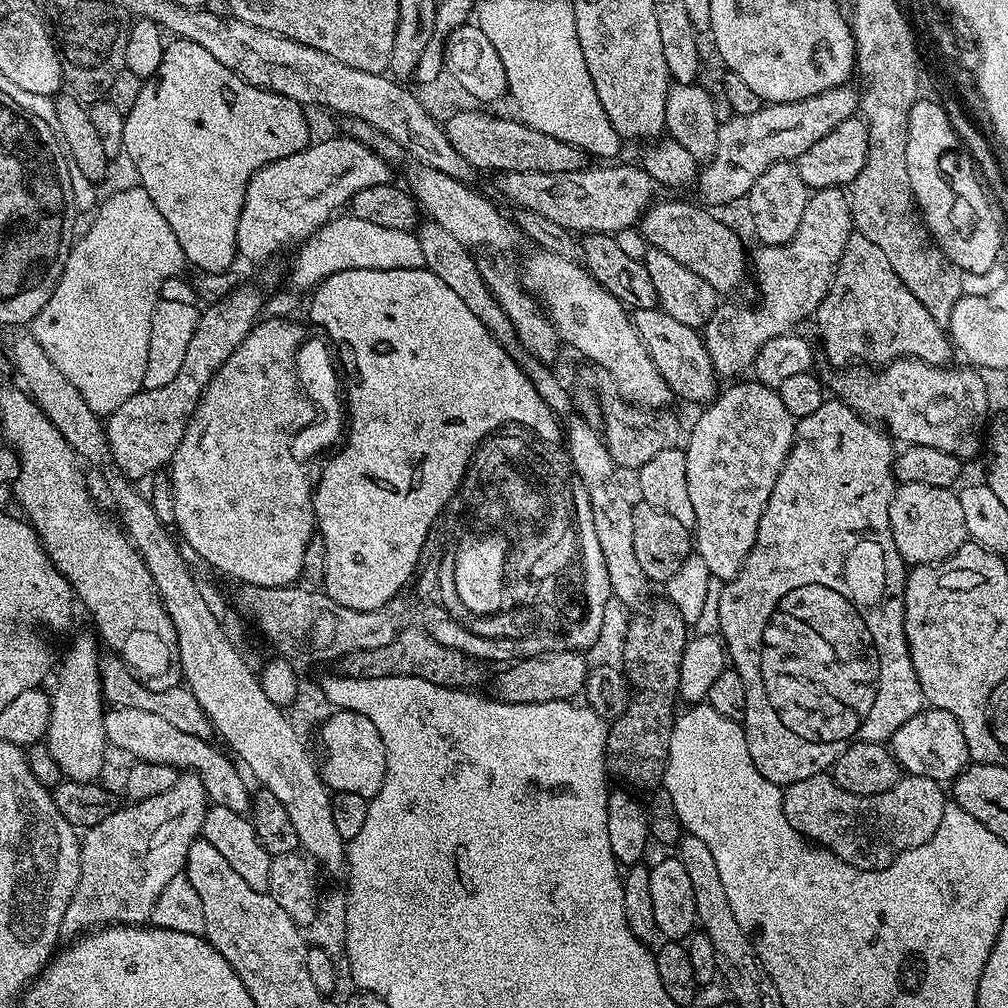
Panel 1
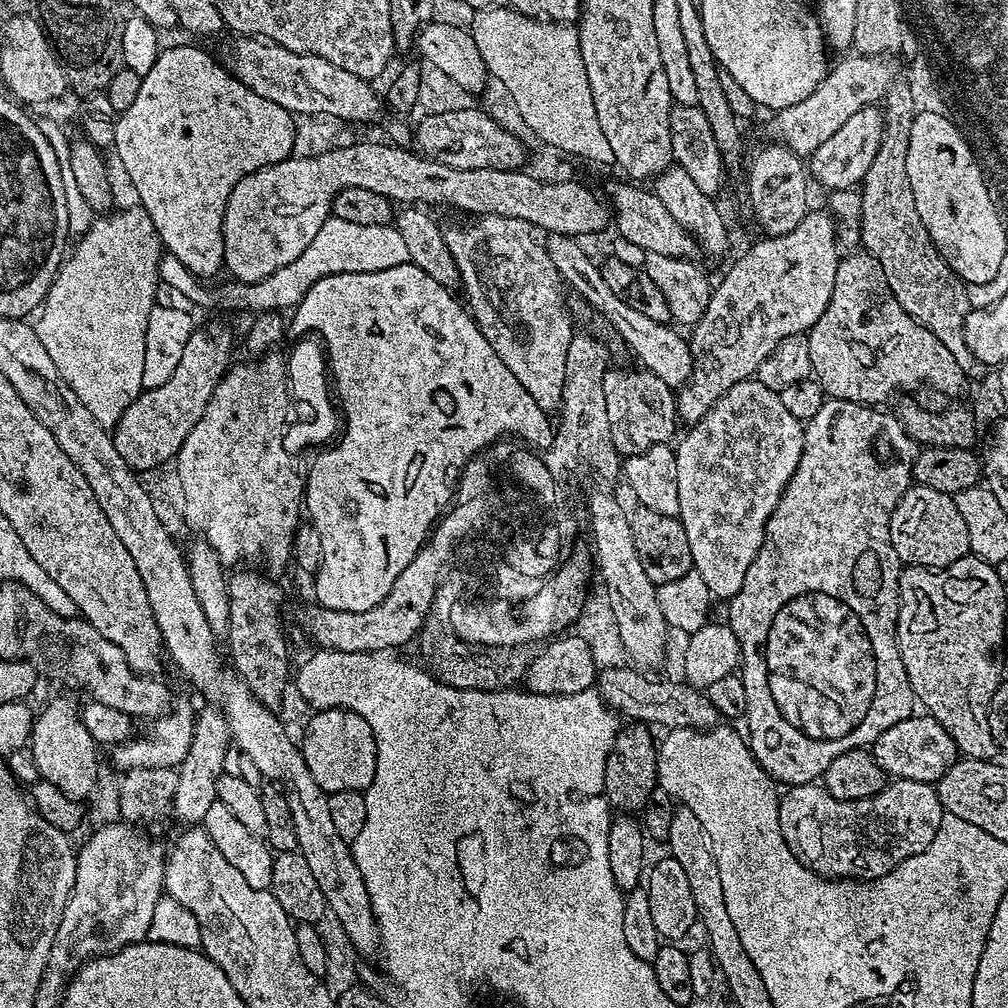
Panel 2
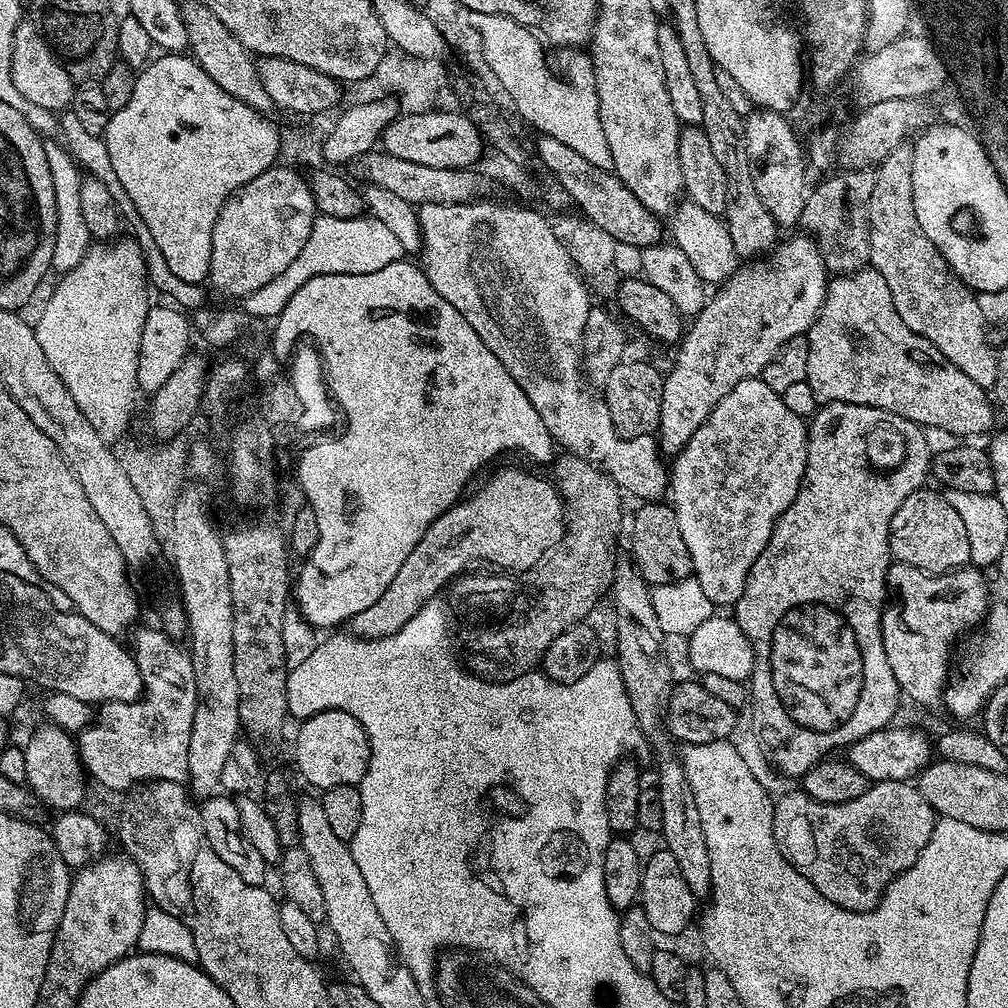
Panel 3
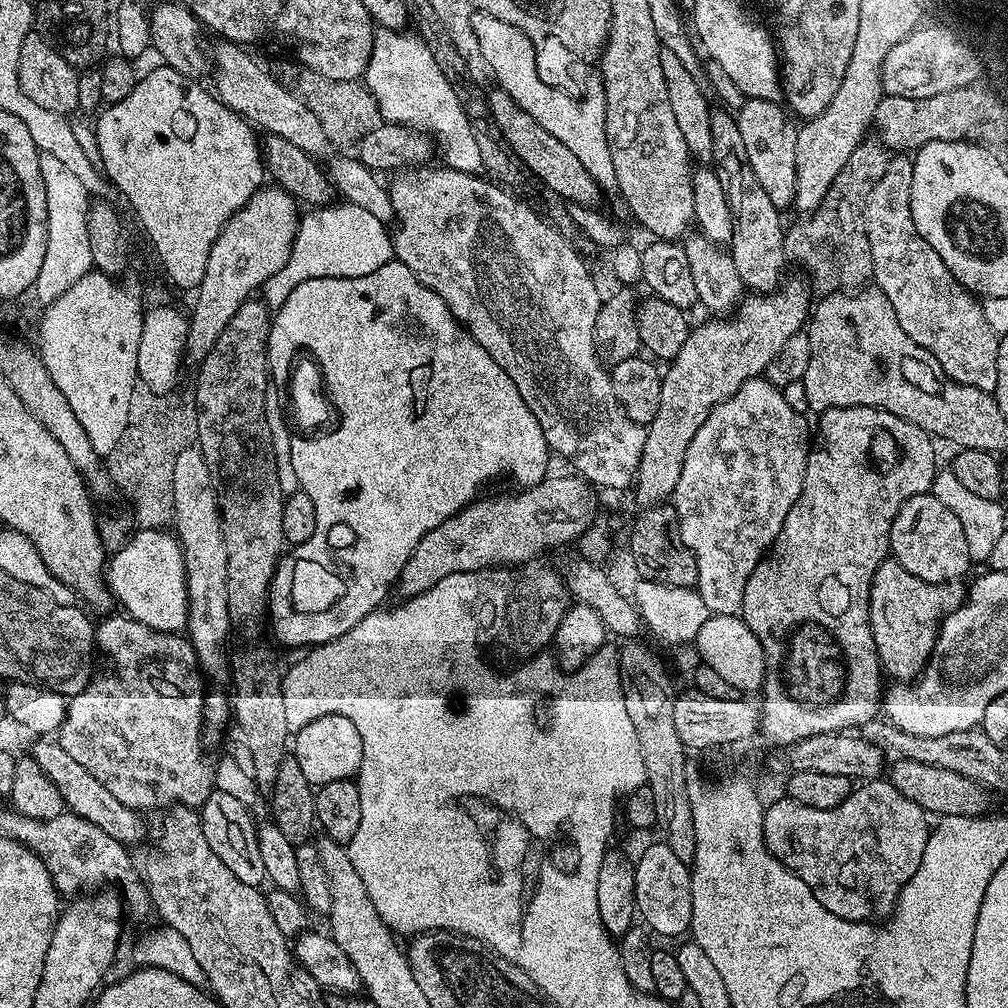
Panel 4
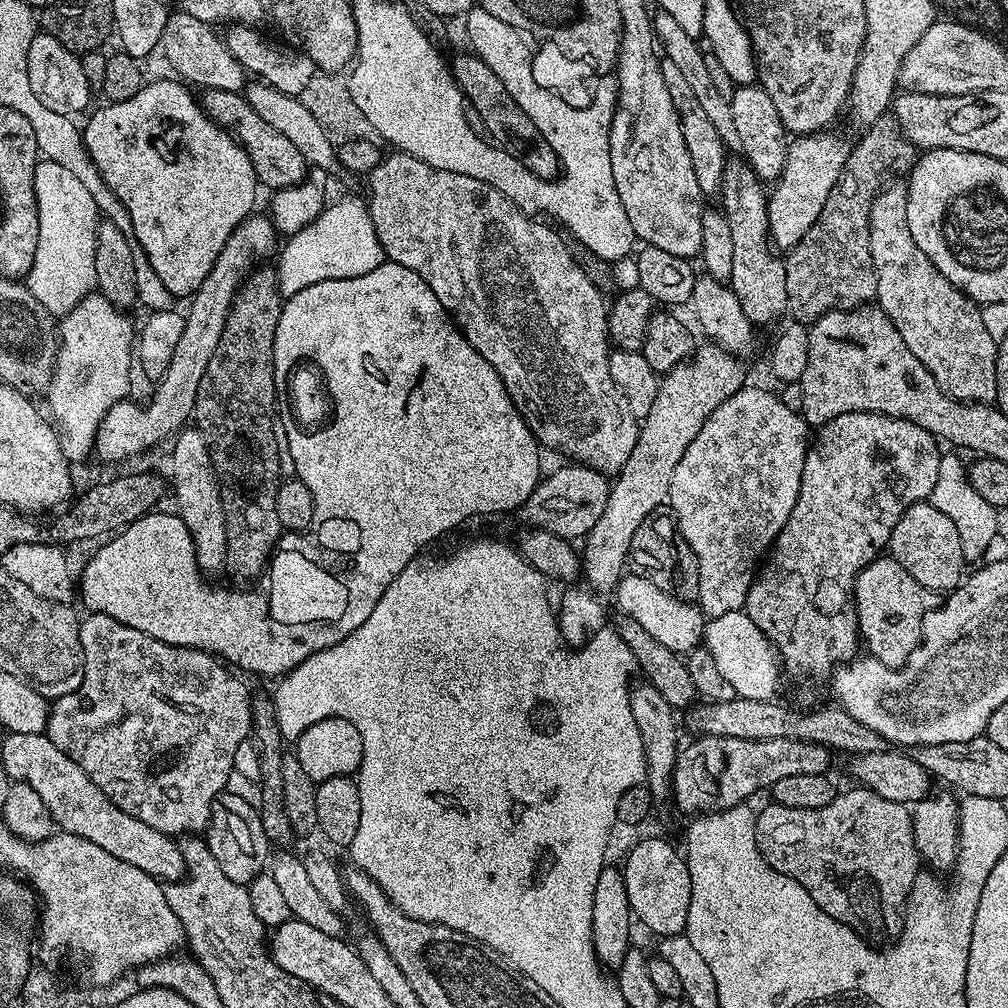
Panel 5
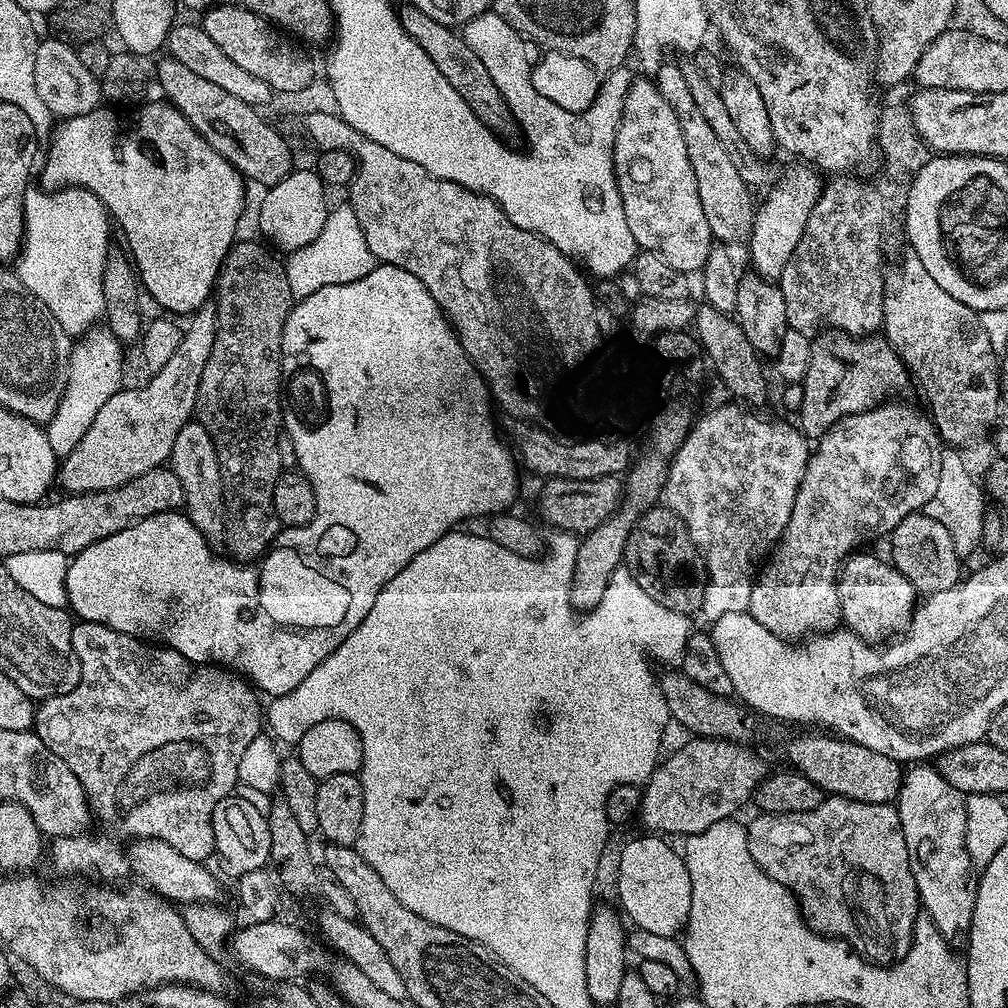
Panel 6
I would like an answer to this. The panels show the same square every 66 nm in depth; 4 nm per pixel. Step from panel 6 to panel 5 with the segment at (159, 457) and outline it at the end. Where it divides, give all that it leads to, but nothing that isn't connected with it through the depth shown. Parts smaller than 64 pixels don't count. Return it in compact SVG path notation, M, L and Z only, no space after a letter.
M264 214L249 216L236 227L234 234L230 234L230 238L226 238L226 246L222 246L206 282L202 282L202 286L198 286L198 290L190 297L192 305L189 306L188 312L183 313L182 338L178 338L178 347L174 350L174 358L170 360L166 374L160 377L152 396L143 407L125 398L119 400L109 410L106 418L100 423L100 429L96 432L94 452L97 457L100 455L108 464L128 460L131 456L136 456L139 452L162 443L164 439L167 441L189 423L190 417L196 410L198 382L202 382L202 374L206 374L206 366L210 366L210 358L214 358L214 350L218 350L218 342L226 326L232 299L235 298L236 291L240 289L244 279L257 265L267 261L264 260L267 256L277 255L278 240L276 244L276 239L278 239L276 228L271 219Z

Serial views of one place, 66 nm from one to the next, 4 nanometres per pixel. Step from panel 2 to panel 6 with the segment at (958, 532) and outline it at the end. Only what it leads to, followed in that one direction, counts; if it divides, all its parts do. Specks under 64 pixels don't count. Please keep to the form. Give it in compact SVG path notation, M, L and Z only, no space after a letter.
M921 510L902 518L898 526L891 529L892 556L891 563L916 588L917 593L931 594L950 590L962 579L960 564L962 558L954 550L954 538L950 538L950 530L942 526L942 522L930 518L927 511Z

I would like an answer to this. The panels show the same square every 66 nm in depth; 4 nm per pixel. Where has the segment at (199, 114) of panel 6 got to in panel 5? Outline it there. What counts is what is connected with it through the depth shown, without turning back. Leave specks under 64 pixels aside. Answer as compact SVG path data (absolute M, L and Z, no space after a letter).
M210 88L203 93L203 96L202 107L205 114L210 120L215 120L217 124L231 132L240 147L246 150L254 166L257 181L263 187L265 184L269 190L277 190L302 183L310 171L310 166L302 158L302 154L298 154L298 149L278 130L274 130L270 122L258 118L258 114L254 114L254 110L241 93Z

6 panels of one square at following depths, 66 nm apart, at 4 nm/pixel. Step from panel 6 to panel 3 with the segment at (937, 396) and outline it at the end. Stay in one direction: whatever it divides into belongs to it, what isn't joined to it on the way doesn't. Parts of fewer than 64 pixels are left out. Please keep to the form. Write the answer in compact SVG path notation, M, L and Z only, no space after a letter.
M908 142L890 150L875 169L872 186L868 189L868 258L871 267L886 278L890 298L894 298L894 310L898 310L898 318L902 318L914 334L922 334L922 338L934 342L934 346L938 346L938 350L942 350L966 378L978 382L980 388L995 389L998 352L984 341L986 321L982 310L978 310L976 293L952 273L934 242L922 234L918 214L914 214L913 174L914 154L912 144Z

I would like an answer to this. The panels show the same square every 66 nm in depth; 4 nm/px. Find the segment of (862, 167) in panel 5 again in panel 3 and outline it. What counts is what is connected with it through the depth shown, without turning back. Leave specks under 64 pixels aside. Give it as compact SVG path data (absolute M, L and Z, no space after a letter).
M868 168L843 170L824 180L807 193L799 227L815 240L829 273L856 272L869 263L868 258L868 189L873 173Z

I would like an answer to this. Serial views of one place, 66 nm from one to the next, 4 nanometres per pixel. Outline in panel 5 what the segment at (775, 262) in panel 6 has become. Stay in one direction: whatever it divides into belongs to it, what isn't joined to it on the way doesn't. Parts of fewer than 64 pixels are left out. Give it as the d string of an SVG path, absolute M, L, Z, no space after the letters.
M836 130L796 136L789 143L784 169L775 181L776 189L771 189L768 198L769 239L777 249L790 250L805 236L810 226L818 222L818 214L822 214L830 190L834 190L846 166L846 158L852 153L852 146L853 141L839 136Z

